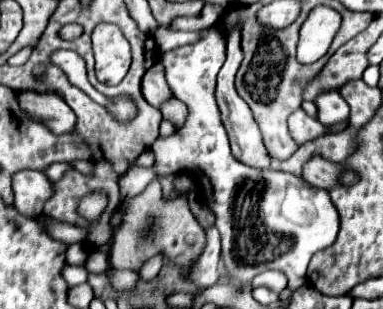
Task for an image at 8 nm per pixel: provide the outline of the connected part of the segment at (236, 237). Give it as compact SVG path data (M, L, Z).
M219 27L207 29L199 43L163 53L161 63L165 67L167 85L173 91L173 97L187 105L189 115L183 129L169 137L157 137L151 145L155 153L155 163L151 167L131 167L123 175L119 181L121 195L123 201L139 195L149 181L169 175L169 169L192 174L189 176L201 188L202 199L211 207L215 225L221 233L225 275L247 287L255 275L267 269L279 269L287 275L289 285L295 291L305 283L311 257L335 243L341 219L329 191L313 187L291 173L271 169L255 171L231 155L228 135L213 97L215 77L223 59L225 37Z

